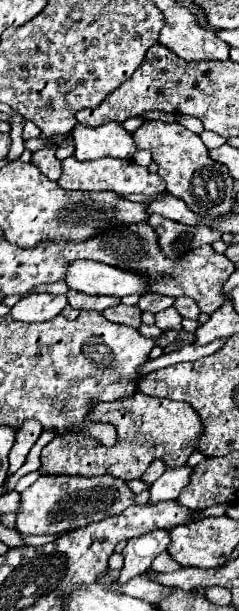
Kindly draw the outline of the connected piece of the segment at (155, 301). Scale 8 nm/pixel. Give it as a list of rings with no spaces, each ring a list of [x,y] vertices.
[[[144,294],[138,302],[138,306],[144,310],[144,312],[152,312],[156,314],[158,310],[164,310],[164,308],[170,308],[174,304],[174,298],[170,296],[162,296],[162,294]]]

